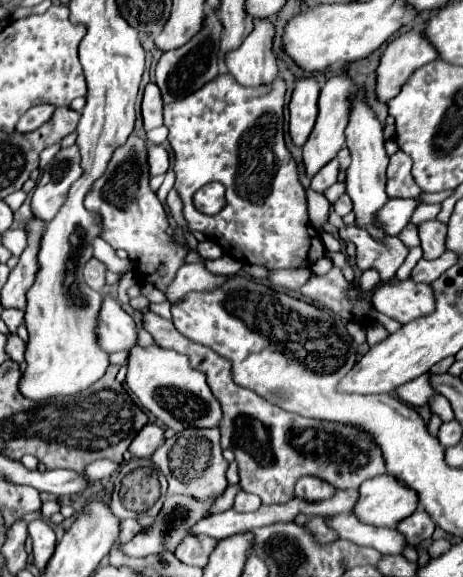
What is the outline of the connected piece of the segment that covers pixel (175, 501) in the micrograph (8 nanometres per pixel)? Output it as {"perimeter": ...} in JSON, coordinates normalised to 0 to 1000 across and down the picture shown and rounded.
{"perimeter":[[[361,860],[339,901],[330,905],[330,912],[322,919],[300,922],[287,936],[257,943],[257,953],[274,964],[322,964],[322,960],[343,960],[356,953],[378,953],[378,946],[404,929],[404,915],[413,915],[425,901],[434,901],[438,894],[447,894],[447,884],[456,880],[460,870],[425,870],[425,867],[408,867],[395,860]]]}

